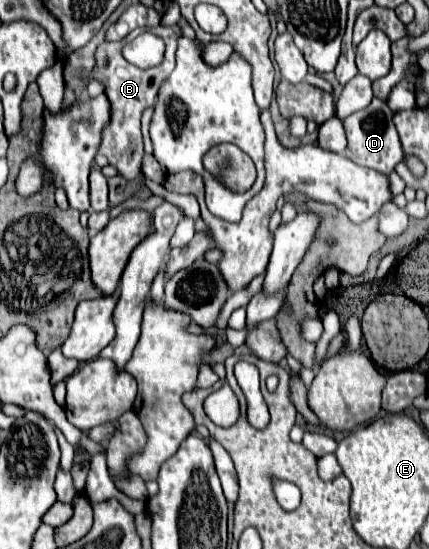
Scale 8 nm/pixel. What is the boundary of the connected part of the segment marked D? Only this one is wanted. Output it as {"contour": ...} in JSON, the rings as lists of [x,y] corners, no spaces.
{"contour":[[[375,100],[365,108],[359,110],[355,114],[351,114],[345,122],[345,132],[347,132],[347,150],[345,156],[349,156],[349,160],[373,168],[381,174],[391,174],[393,168],[403,160],[403,150],[401,150],[401,142],[393,124],[393,112],[389,110],[387,104],[381,104],[381,100]]]}

